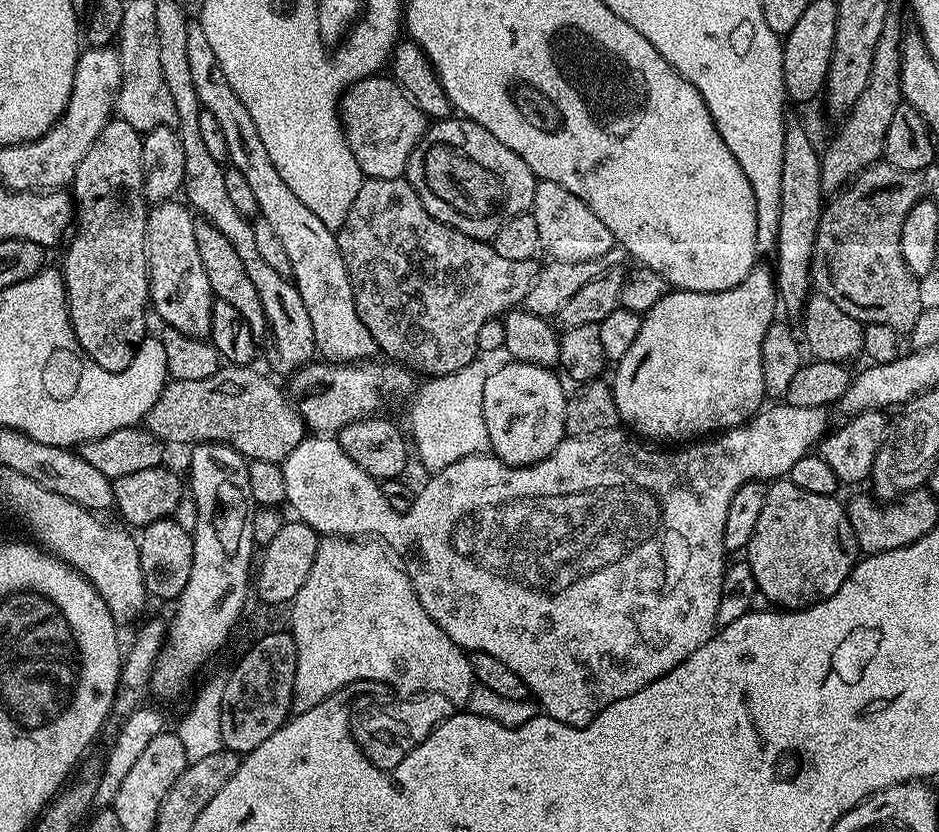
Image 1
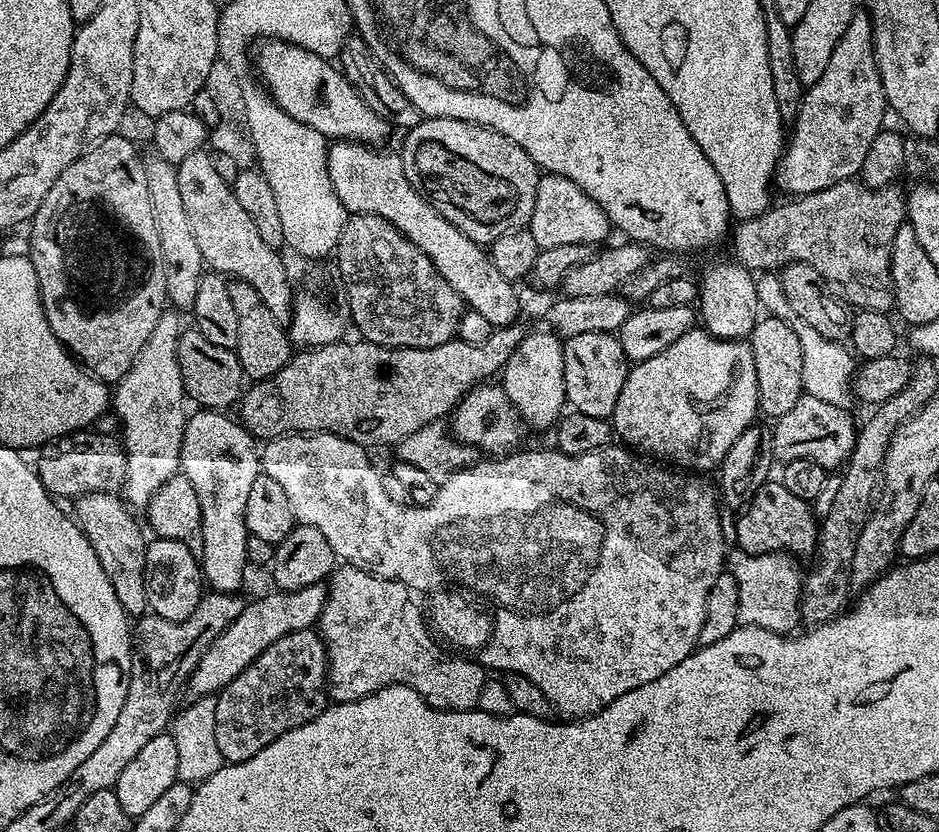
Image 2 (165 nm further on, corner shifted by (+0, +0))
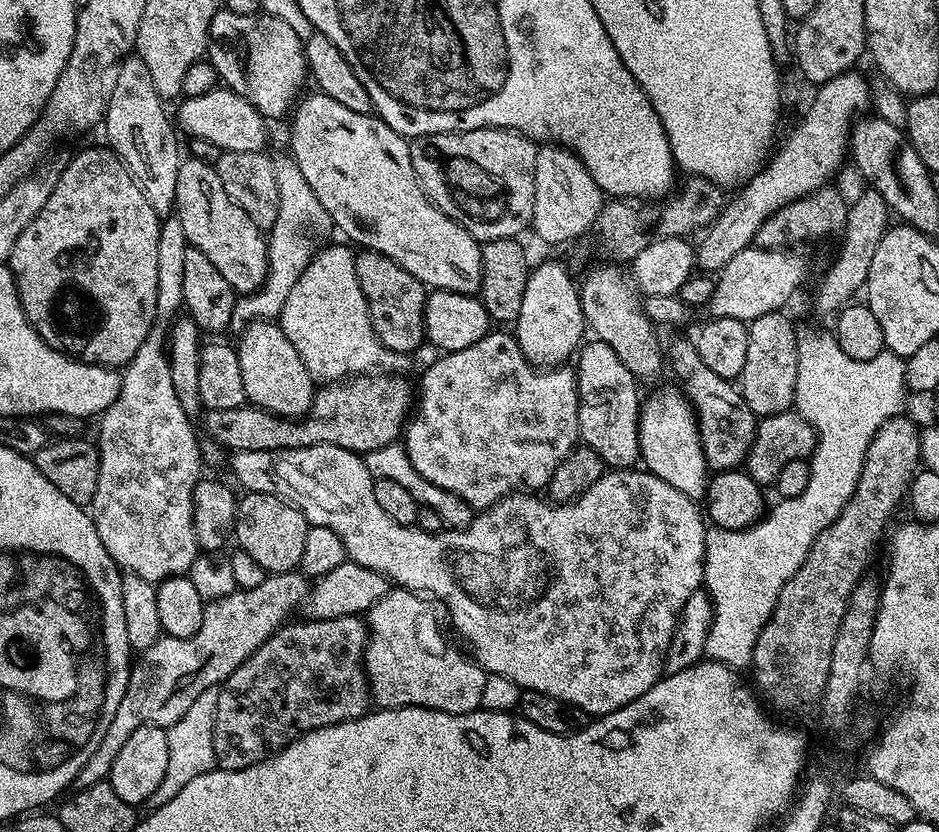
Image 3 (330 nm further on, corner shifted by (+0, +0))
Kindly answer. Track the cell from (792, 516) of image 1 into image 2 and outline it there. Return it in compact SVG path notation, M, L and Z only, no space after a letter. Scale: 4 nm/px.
M769 482L760 487L747 508L737 516L740 517L736 520L735 547L750 556L778 552L801 558L800 556L806 555L807 552L817 551L818 516L813 505L790 494L790 490L786 490L786 486L779 482Z

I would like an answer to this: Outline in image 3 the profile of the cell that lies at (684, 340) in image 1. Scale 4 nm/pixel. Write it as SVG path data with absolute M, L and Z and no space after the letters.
M679 387L660 388L649 396L647 393L640 405L636 437L640 443L640 460L647 471L662 478L662 482L670 482L674 490L682 490L691 500L705 499L710 469L700 441L700 428L696 425L696 413Z

